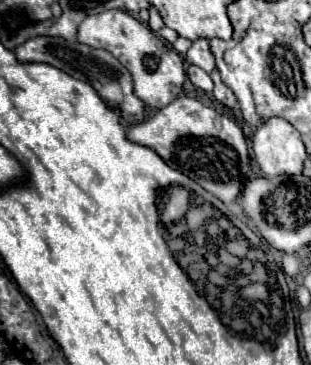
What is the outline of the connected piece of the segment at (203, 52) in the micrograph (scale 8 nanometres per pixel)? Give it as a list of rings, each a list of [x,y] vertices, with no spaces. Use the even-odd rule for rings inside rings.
[[[198,38],[198,40],[192,42],[190,50],[186,52],[186,60],[188,60],[190,64],[200,66],[200,68],[206,70],[206,72],[212,72],[214,66],[216,66],[216,64],[214,64],[214,56],[212,56],[212,52],[210,52],[210,48],[208,48],[208,40],[206,40],[206,38]]]

